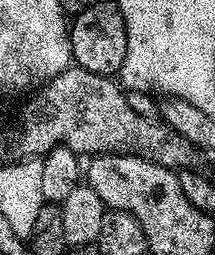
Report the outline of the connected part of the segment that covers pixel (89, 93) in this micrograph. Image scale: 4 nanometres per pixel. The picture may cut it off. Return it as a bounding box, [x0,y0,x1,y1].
[16,66,198,169]

